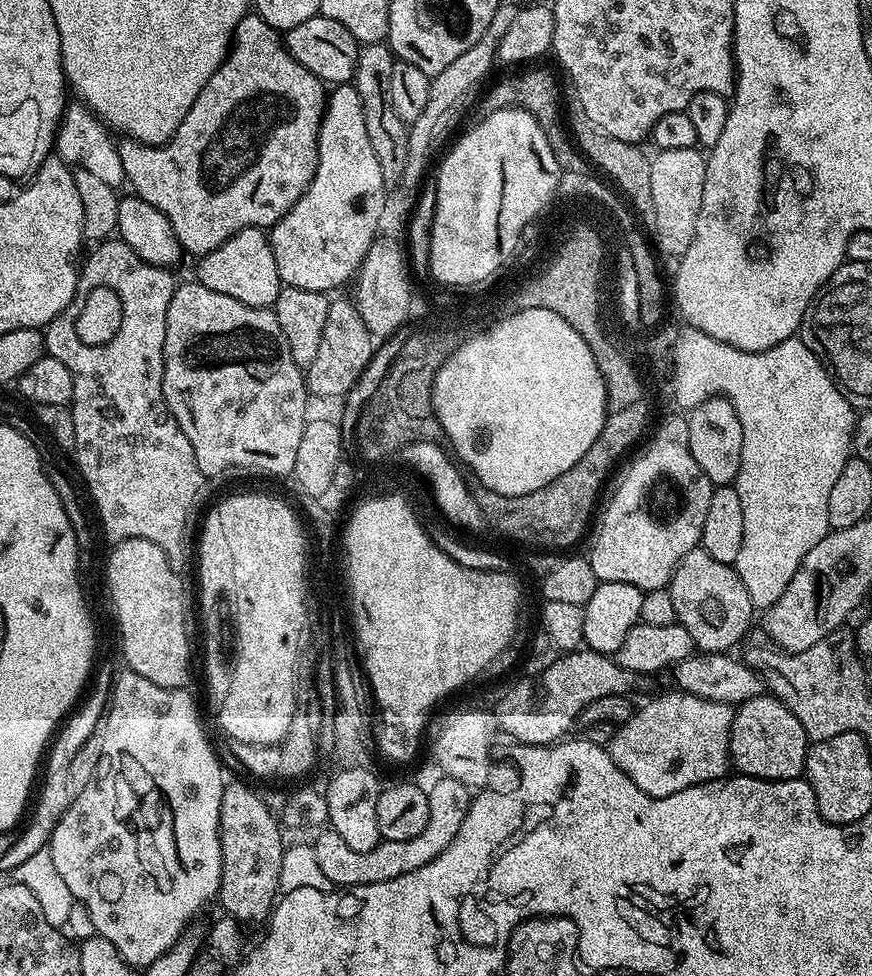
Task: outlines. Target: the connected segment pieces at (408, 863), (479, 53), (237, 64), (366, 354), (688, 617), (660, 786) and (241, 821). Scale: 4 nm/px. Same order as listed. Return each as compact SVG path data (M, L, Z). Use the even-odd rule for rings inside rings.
M446 775L439 777L433 788L427 789L430 802L430 818L422 834L414 838L406 838L406 842L390 842L381 840L373 849L359 853L342 842L342 837L331 830L320 830L315 833L316 840L312 844L314 858L318 858L318 870L330 878L333 886L353 888L366 886L374 882L390 882L390 878L402 878L402 874L410 874L410 870L418 870L426 866L426 862L434 862L450 842L454 842L454 834L458 834L459 827L466 818L468 807L472 804L473 793L462 782Z
M502 2L498 10L494 10L494 18L490 18L490 26L470 50L466 50L460 57L454 58L446 70L438 70L438 74L430 79L430 95L426 98L426 106L422 109L422 114L418 114L416 120L411 121L408 130L408 153L406 154L406 166L404 167L403 183L412 184L424 172L424 167L428 164L428 155L431 154L432 135L436 132L444 115L451 110L460 100L470 95L480 83L488 76L492 64L497 63L496 51L498 42L502 42L502 34L506 34L506 26L514 22L518 8L517 5Z
M249 14L236 23L228 57L222 62L222 66L214 74L214 78L210 78L210 82L206 82L206 86L198 94L194 106L190 106L186 118L182 118L178 130L168 141L164 144L143 144L137 140L124 138L117 143L116 149L122 158L124 179L130 188L132 184L131 191L135 195L150 202L150 206L154 206L154 210L162 210L162 214L166 214L181 249L185 253L193 252L193 257L196 258L205 256L210 250L218 250L218 246L222 246L222 242L226 242L226 238L238 234L238 230L271 229L273 224L278 223L289 212L294 206L294 202L298 202L298 198L302 198L302 194L308 189L314 178L314 170L318 162L318 134L320 133L320 120L324 117L325 103L326 85L324 81L294 59L288 52L288 47L284 45L281 33L269 26L262 17Z
M333 299L328 306L326 326L322 330L322 343L318 346L318 355L306 369L309 393L313 397L321 396L324 400L332 400L335 396L347 396L354 382L358 382L362 370L366 370L373 351L374 337L366 322L362 322L355 303L351 299Z
M697 546L681 558L666 587L674 602L676 623L690 634L693 645L701 653L727 653L747 634L754 609L750 594L746 594L746 586L742 586L742 578L733 565L710 558L710 554Z
M671 690L665 696L656 696L649 704L644 704L635 709L632 717L624 724L617 727L616 733L612 736L612 743L607 745L610 755L614 758L614 766L618 766L618 770L622 770L622 774L626 774L630 778L630 782L634 782L634 786L638 786L638 790L642 790L646 794L650 794L654 798L666 798L670 794L678 794L678 790L686 790L695 784L705 784L708 780L719 780L725 775L730 768L730 757L728 754L728 743L732 737L732 718L734 715L733 705L723 704L722 702L710 702L706 698L698 698L691 696L679 690Z
M229 781L225 785L220 815L222 878L218 904L241 926L263 925L272 915L280 892L278 873L282 870L282 854L286 847L281 833L277 817L275 820L267 804L254 791L240 782Z

